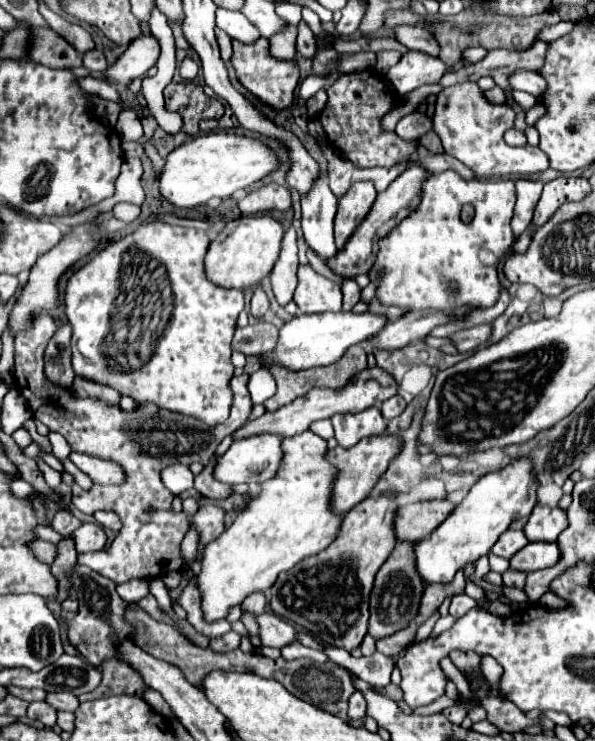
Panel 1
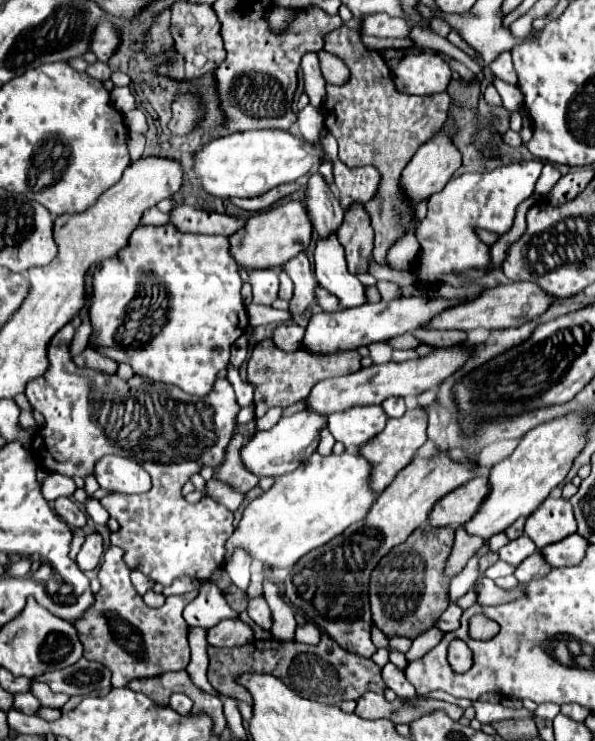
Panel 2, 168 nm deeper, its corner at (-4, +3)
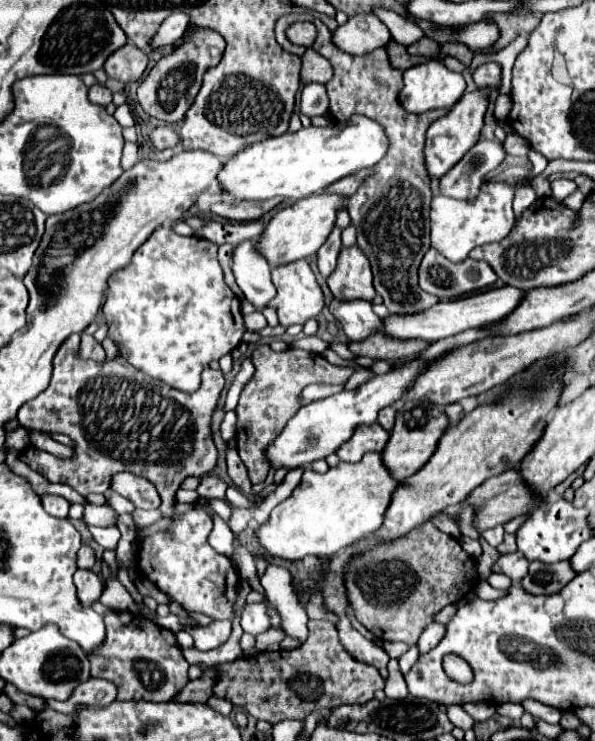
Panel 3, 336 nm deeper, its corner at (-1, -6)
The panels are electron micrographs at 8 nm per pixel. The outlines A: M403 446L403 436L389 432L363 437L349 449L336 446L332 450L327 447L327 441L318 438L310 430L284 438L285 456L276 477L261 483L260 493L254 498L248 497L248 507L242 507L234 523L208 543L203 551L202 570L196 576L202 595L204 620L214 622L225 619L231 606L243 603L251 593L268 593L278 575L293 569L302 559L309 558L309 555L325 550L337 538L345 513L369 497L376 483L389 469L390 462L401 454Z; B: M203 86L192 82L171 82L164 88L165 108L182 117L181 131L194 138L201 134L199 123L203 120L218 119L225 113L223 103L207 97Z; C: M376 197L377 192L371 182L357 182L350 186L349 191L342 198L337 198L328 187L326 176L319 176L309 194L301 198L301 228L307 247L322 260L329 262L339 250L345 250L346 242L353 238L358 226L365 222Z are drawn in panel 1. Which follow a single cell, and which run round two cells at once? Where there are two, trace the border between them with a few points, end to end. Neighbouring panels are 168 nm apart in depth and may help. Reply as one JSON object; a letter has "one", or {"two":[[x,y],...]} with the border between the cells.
{"A":{"two":[[328,449],[325,457],[338,470],[332,487],[332,508],[343,515]]},"B":"one","C":{"two":[[339,198],[332,221],[334,244],[338,250]]}}

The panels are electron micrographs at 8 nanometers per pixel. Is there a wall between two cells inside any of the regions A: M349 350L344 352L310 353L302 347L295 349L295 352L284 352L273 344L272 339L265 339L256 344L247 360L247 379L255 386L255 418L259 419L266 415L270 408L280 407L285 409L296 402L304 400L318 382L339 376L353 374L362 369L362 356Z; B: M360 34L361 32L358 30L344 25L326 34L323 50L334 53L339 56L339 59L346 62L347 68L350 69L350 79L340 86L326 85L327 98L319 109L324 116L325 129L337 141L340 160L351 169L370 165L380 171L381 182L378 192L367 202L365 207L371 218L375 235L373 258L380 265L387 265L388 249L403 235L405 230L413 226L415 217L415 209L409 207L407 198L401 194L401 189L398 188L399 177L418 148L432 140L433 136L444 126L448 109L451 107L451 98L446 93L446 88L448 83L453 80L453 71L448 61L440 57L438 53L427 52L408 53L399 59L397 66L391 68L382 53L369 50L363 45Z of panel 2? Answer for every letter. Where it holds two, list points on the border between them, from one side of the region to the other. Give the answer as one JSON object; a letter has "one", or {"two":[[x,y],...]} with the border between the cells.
{"A":"one","B":{"two":[[392,68],[390,75],[393,84],[403,93],[425,95],[445,91]]}}

